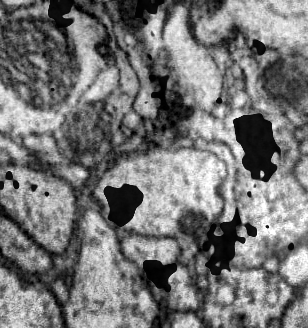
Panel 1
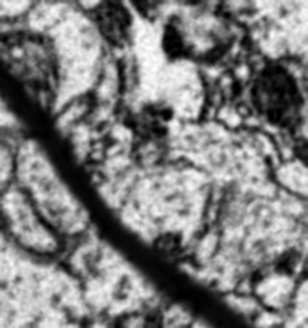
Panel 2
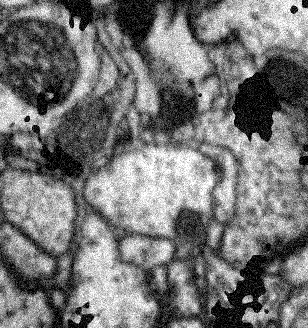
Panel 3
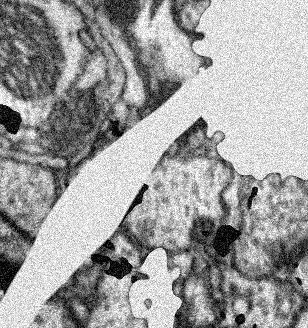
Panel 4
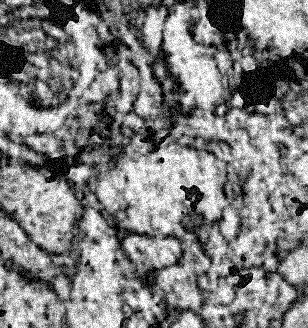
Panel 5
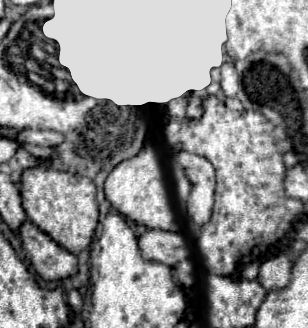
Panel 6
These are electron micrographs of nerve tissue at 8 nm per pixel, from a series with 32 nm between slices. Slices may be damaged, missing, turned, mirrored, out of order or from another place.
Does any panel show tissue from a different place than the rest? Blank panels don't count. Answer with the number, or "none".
none

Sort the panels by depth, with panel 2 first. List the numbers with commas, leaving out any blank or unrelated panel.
2, 5, 1, 4, 3, 6

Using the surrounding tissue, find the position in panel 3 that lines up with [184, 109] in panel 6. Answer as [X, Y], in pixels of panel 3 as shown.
[208, 104]

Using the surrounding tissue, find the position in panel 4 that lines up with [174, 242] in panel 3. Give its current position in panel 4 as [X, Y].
[190, 254]

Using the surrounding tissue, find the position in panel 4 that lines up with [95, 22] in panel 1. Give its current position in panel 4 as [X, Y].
[79, 10]

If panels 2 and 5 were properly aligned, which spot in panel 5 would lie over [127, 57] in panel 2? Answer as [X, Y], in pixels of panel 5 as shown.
[141, 43]

